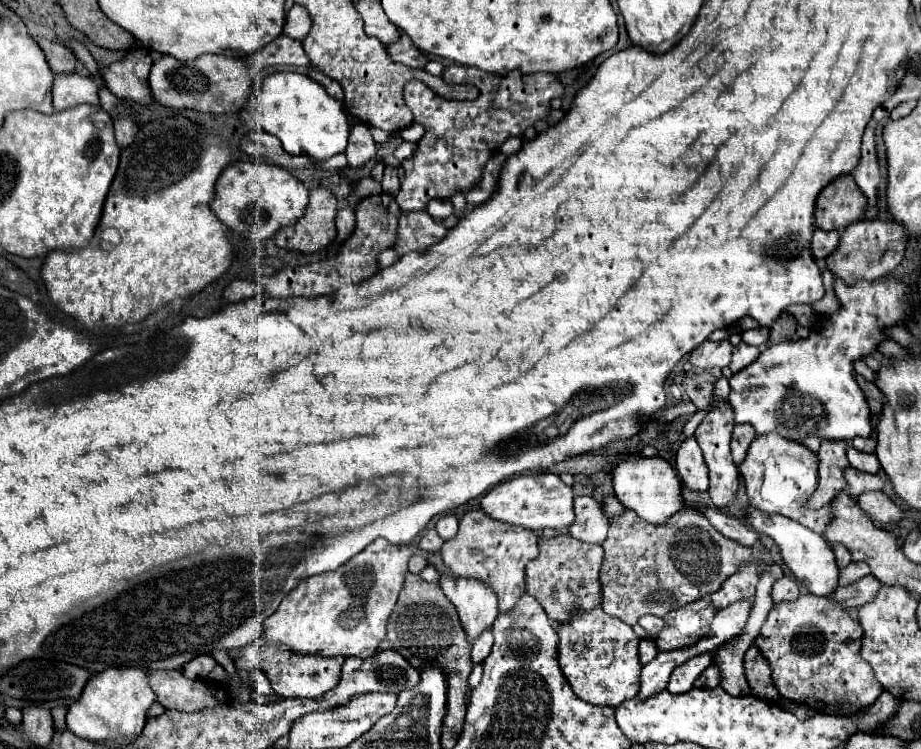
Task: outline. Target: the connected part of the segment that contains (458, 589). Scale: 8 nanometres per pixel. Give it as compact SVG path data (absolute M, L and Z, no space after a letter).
M441 575L439 581L443 593L455 605L467 641L475 641L483 631L491 629L499 615L495 595L481 581L471 581L465 577Z

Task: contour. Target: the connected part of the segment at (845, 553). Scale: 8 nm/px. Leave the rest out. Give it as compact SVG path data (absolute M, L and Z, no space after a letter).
M837 543L837 545L831 545L831 549L833 549L833 553L835 553L839 569L844 568L845 565L849 565L849 561L851 561L851 553L849 553L849 549L847 549L845 545Z

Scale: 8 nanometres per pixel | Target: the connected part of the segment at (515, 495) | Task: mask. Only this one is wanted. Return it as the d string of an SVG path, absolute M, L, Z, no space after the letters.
M531 473L507 479L481 497L481 509L495 521L521 525L533 531L545 527L565 531L571 525L571 521L575 521L573 491L553 473Z

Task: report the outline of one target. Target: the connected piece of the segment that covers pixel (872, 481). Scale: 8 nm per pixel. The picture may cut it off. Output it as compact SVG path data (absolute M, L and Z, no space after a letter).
M853 467L845 469L845 477L847 477L847 483L849 483L849 495L851 495L851 497L859 497L859 495L865 493L865 491L883 489L883 485L885 485L879 475L863 473L863 471L857 471L857 469L853 469Z

